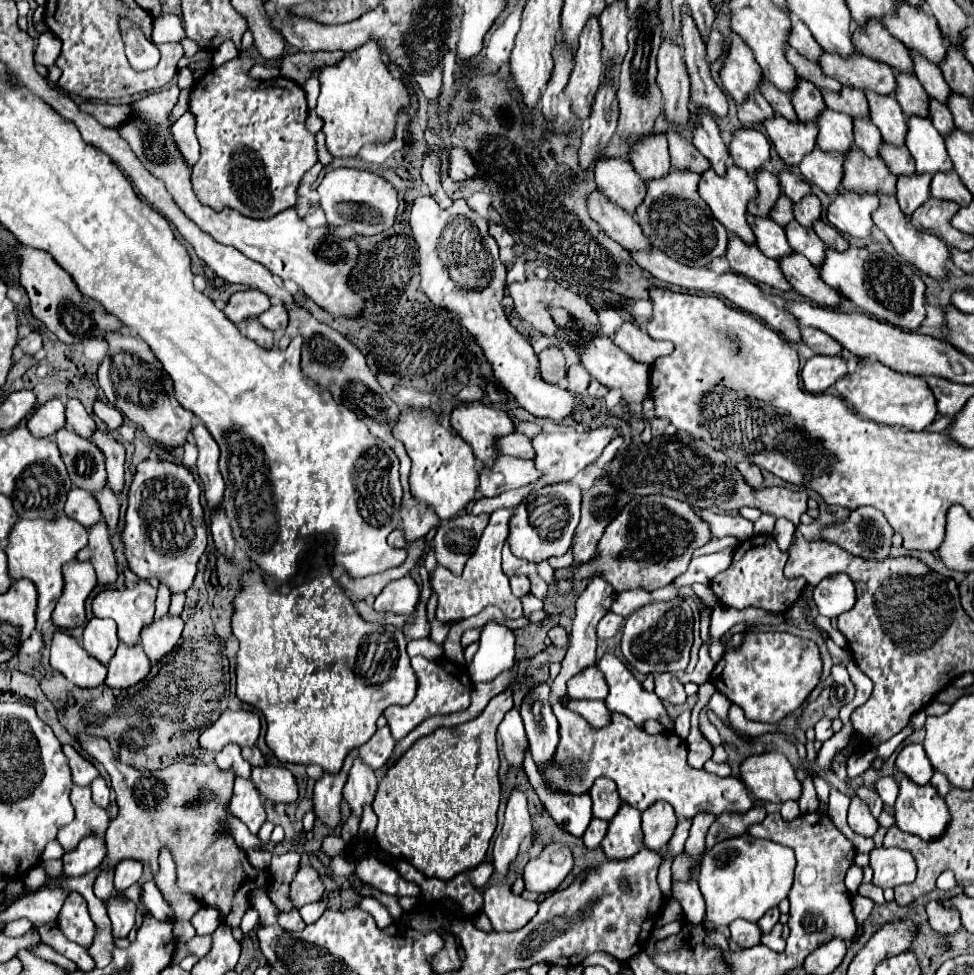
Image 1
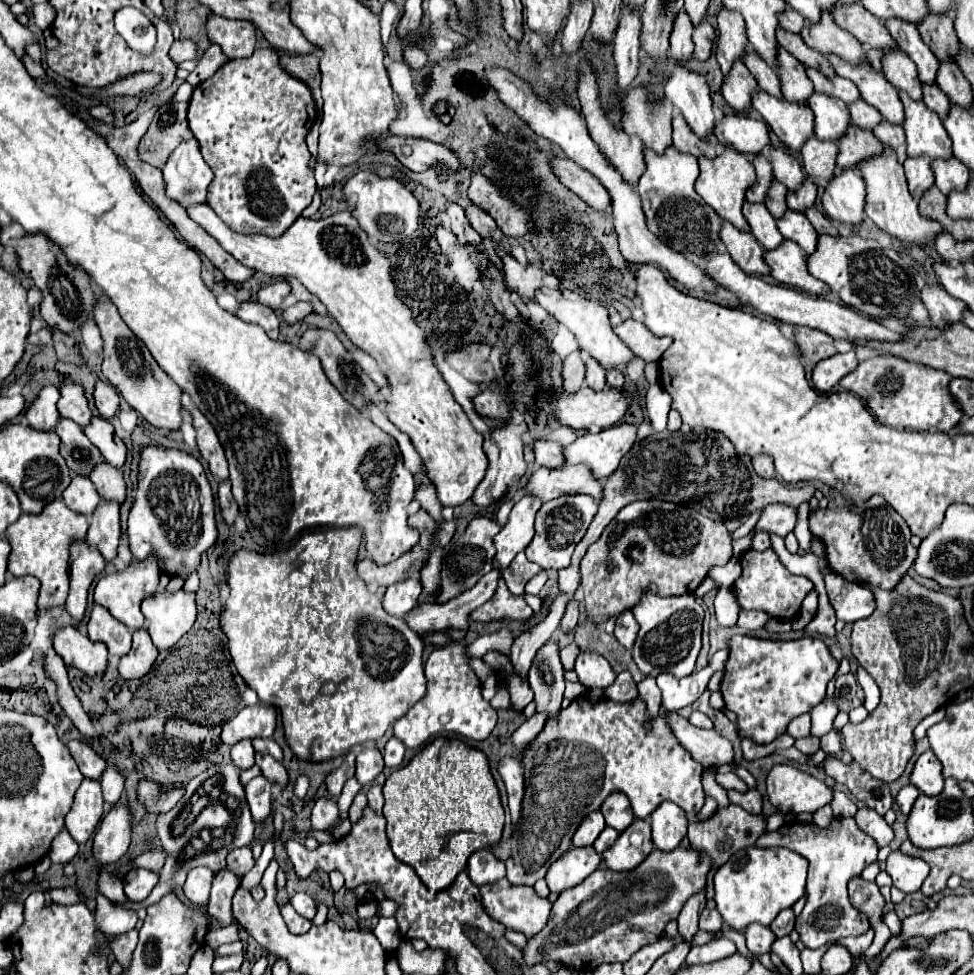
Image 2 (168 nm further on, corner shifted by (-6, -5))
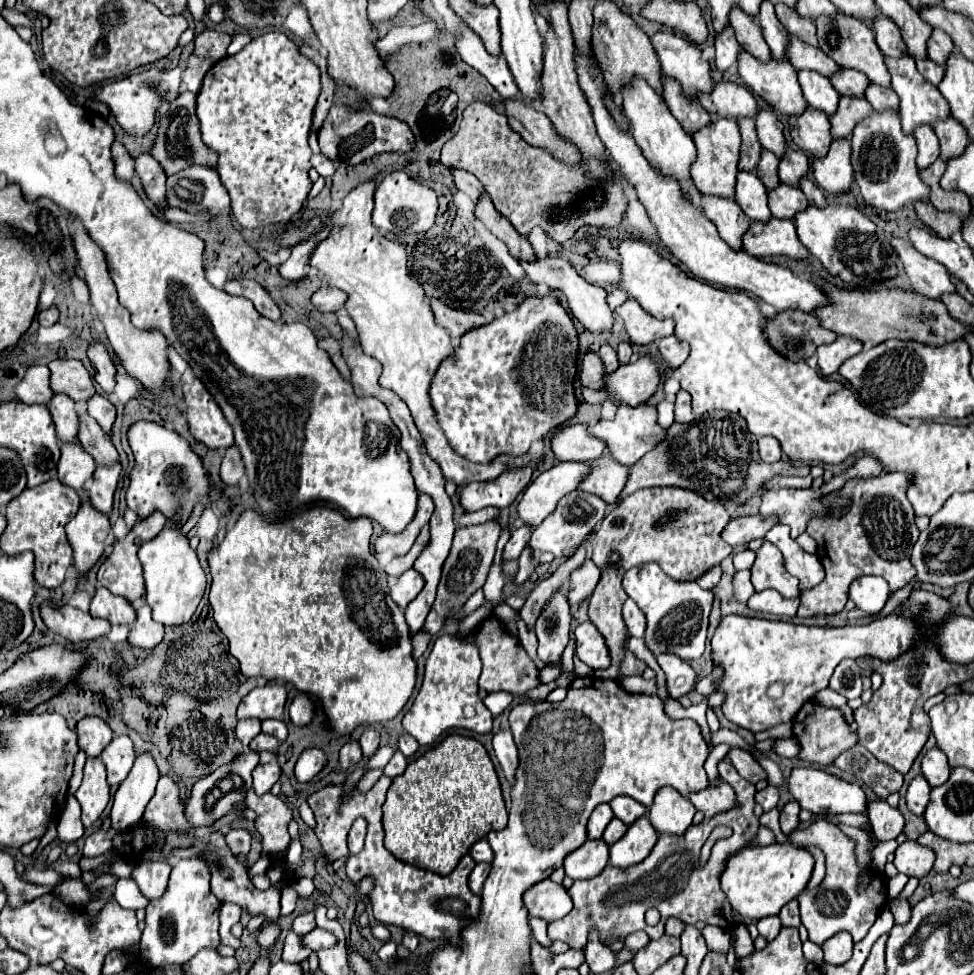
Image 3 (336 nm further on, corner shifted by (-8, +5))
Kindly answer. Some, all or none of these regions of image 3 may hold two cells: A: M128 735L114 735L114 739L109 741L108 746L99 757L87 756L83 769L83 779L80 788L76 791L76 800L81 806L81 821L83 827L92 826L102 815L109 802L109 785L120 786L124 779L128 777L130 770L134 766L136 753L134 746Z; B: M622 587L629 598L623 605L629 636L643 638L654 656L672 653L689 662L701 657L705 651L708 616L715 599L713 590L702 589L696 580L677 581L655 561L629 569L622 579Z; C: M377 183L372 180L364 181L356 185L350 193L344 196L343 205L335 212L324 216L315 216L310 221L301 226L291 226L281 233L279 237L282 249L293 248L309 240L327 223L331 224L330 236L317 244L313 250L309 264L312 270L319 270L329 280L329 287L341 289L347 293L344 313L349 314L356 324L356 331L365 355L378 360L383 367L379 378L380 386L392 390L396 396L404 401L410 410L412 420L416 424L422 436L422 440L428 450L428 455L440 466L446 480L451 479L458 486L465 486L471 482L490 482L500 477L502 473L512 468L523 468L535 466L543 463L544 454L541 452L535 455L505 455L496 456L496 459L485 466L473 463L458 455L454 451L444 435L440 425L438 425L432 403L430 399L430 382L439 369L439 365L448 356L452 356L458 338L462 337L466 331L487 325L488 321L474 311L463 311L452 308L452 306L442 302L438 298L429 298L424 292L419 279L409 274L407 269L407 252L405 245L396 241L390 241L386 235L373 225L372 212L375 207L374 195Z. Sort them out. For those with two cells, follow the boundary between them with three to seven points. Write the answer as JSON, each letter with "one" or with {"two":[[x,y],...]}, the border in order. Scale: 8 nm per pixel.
{"A":{"two":[[99,757],[106,770],[106,781],[109,784]]},"B":{"two":[[629,599],[633,601],[645,616],[646,626],[643,638]]},"C":{"two":[[430,299],[430,308],[435,320],[448,331],[455,343]]}}

